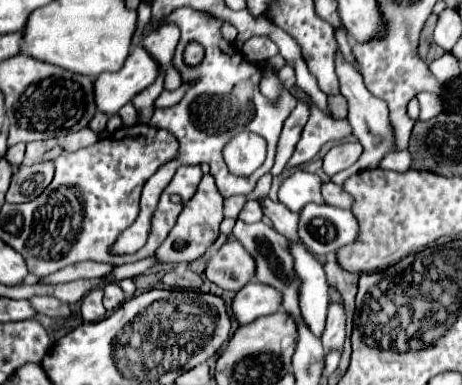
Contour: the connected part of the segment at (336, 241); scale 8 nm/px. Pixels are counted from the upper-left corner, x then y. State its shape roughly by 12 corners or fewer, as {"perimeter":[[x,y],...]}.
{"perimeter":[[330,204],[300,210],[300,234],[312,254],[354,244],[350,210]]}

